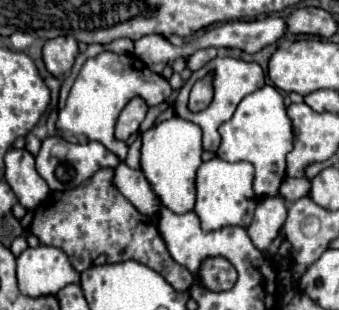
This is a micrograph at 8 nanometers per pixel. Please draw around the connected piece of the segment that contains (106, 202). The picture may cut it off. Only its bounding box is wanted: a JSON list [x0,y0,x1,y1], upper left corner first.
[30,168,192,292]

